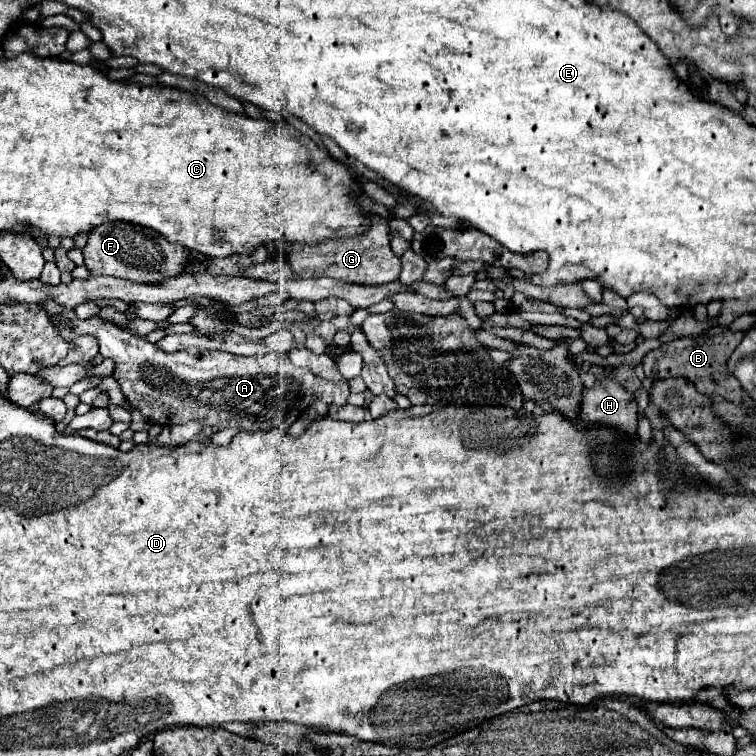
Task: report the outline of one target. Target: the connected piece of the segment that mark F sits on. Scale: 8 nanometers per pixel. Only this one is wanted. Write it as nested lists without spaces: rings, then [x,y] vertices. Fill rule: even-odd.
[[[108,220],[90,230],[84,246],[84,266],[94,274],[118,276],[132,282],[158,282],[182,272],[190,272],[186,266],[186,248],[168,242],[162,234],[140,224],[128,224]]]

